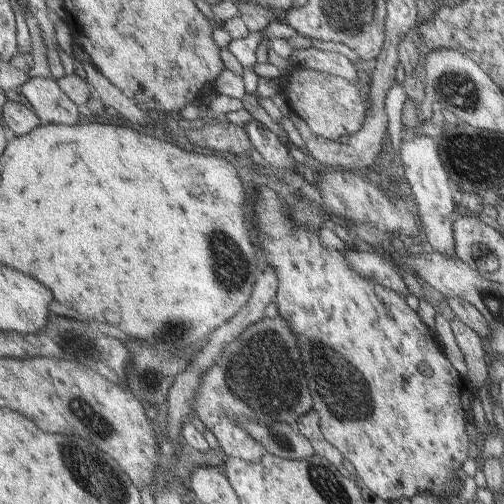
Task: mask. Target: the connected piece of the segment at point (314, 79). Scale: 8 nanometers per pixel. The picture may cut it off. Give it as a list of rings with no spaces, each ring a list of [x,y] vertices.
[[[301,64],[294,65],[294,68],[299,76],[285,78],[285,92],[289,94],[289,106],[301,120],[307,122],[311,132],[335,141],[355,134],[365,117],[364,98],[359,96],[358,86],[323,70],[306,70]]]

